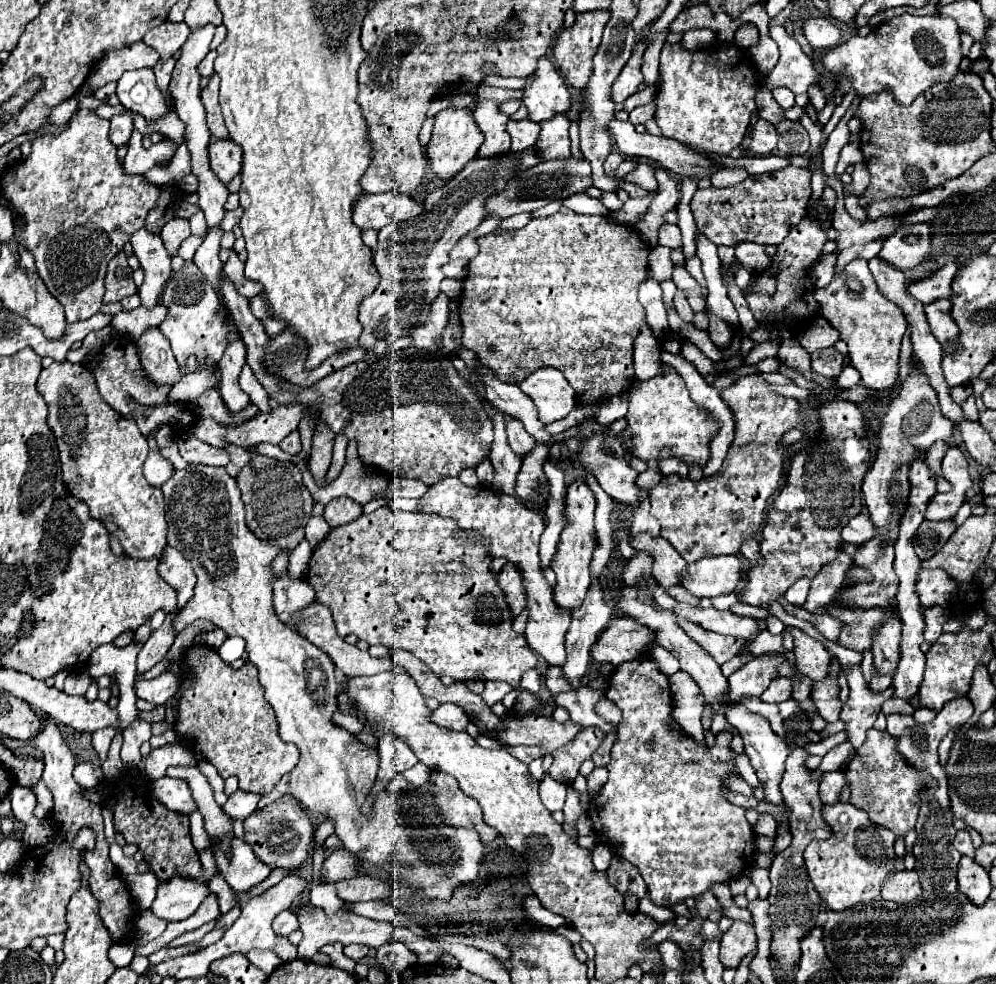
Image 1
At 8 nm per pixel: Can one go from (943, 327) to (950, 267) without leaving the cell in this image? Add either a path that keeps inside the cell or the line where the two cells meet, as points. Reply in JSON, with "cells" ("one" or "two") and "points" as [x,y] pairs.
{"cells":"two","points":[[924,305],[930,304],[931,302],[934,302],[938,299],[943,299],[944,297],[950,299]]}

